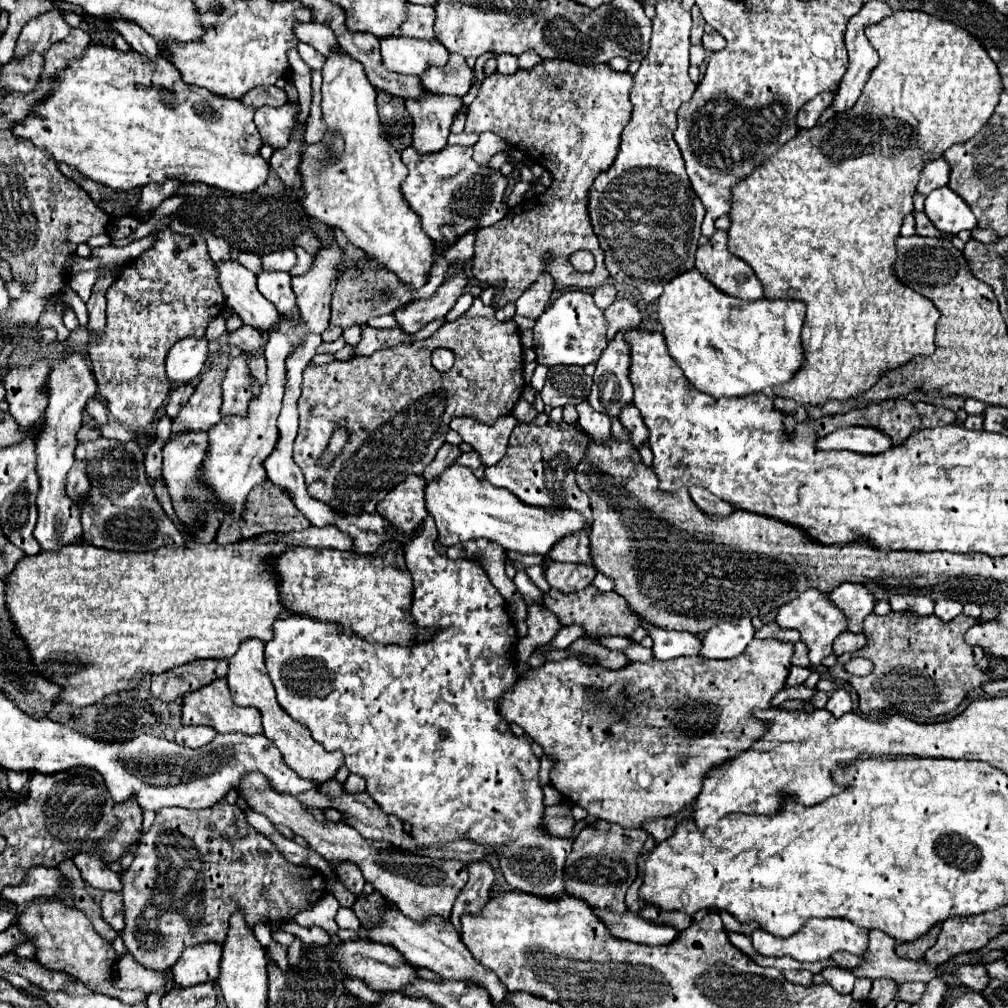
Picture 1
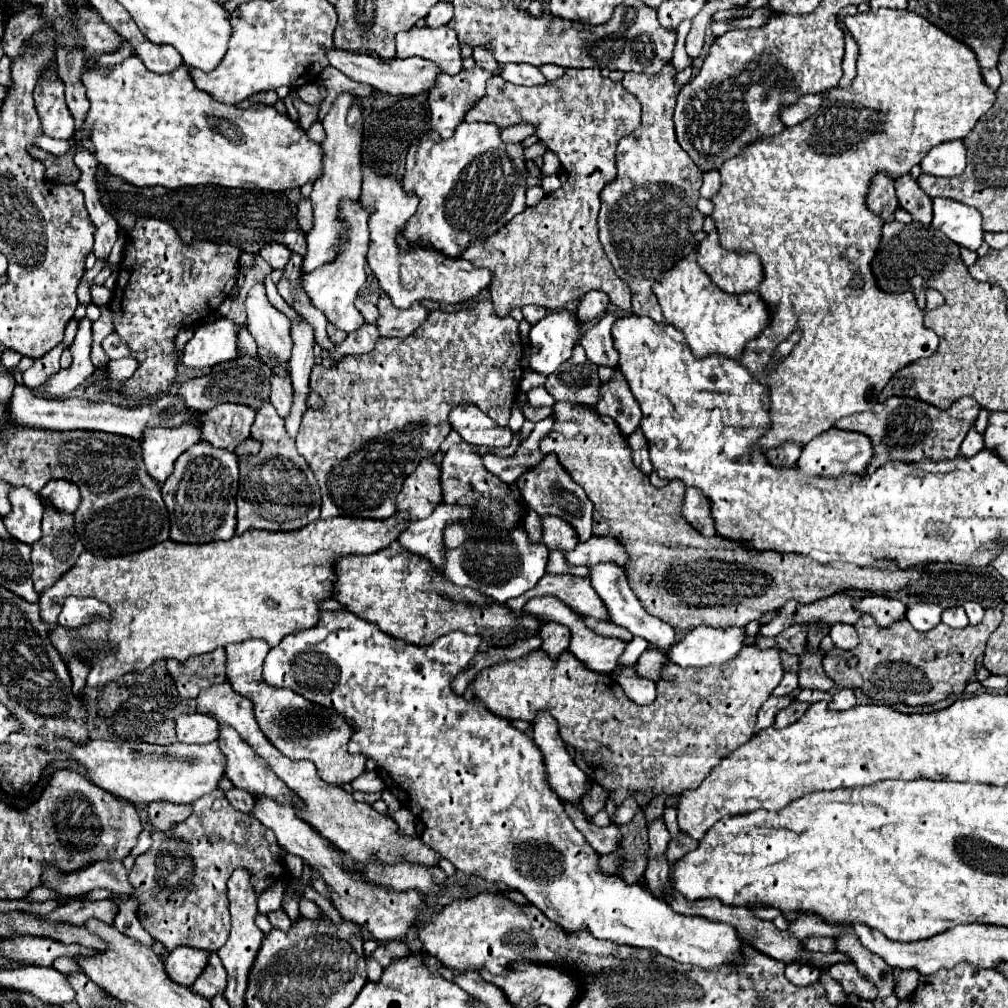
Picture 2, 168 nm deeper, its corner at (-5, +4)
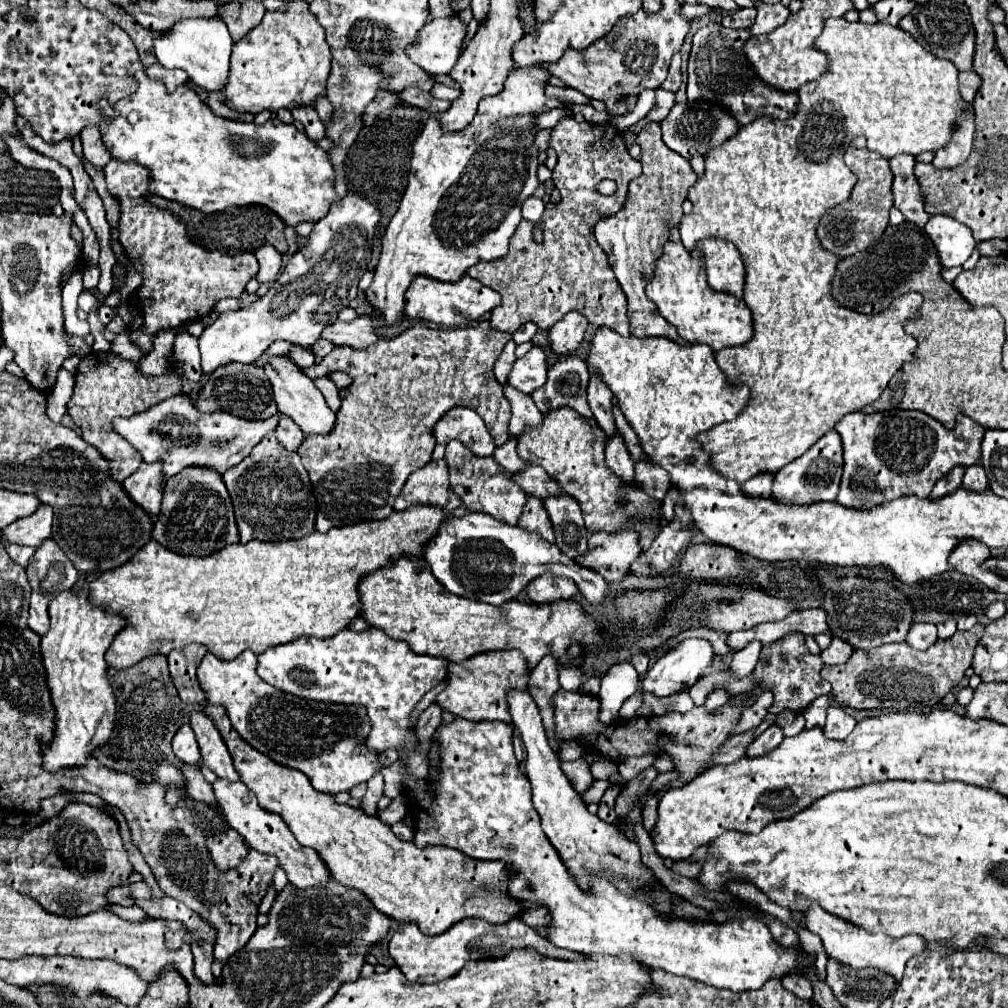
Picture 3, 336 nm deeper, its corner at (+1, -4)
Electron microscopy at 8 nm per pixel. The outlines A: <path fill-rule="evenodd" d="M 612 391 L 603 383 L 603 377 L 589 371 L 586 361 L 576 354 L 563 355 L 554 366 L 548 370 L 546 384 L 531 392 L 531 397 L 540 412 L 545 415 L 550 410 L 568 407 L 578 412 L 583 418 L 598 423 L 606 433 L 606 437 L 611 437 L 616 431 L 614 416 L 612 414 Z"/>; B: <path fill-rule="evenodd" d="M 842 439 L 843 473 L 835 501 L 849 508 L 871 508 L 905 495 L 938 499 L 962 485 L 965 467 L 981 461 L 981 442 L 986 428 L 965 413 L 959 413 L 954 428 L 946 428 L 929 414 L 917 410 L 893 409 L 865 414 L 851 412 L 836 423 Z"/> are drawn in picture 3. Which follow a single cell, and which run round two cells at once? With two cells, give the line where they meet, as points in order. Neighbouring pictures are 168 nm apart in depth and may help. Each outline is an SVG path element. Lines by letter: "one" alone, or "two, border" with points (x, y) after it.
A: two, border (592, 373), (589, 376), (586, 389), (586, 400), (592, 412), (592, 419)
B: two, border (964, 467), (961, 464), (957, 464), (942, 475), (935, 482), (928, 494), (929, 496)

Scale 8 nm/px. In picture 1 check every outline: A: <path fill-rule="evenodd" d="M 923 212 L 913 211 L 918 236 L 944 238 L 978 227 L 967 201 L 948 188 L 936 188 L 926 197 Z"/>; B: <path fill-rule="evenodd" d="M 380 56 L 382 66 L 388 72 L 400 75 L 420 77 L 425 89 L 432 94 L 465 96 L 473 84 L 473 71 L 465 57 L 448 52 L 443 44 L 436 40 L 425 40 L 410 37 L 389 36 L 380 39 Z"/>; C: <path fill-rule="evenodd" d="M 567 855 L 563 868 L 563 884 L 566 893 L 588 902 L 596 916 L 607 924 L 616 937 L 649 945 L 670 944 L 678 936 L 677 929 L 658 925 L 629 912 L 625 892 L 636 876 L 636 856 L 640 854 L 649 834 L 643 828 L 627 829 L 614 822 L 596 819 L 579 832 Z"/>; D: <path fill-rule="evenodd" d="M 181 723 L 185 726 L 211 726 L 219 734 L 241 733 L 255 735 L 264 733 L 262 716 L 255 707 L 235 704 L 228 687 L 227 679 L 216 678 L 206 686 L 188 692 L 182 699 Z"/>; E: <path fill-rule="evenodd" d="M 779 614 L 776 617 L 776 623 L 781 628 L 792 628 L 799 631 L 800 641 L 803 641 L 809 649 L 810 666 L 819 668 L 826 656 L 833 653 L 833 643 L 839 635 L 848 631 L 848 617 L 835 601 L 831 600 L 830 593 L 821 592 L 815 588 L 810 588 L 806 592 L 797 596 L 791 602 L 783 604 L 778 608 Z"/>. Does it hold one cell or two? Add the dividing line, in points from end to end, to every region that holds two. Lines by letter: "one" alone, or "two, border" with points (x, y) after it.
A: two, border (924, 211), (928, 218), (946, 235)
B: two, border (450, 53), (445, 63), (441, 66), (432, 65), (421, 77)
C: two, border (594, 910), (599, 909), (612, 913), (628, 911)
D: one
E: one

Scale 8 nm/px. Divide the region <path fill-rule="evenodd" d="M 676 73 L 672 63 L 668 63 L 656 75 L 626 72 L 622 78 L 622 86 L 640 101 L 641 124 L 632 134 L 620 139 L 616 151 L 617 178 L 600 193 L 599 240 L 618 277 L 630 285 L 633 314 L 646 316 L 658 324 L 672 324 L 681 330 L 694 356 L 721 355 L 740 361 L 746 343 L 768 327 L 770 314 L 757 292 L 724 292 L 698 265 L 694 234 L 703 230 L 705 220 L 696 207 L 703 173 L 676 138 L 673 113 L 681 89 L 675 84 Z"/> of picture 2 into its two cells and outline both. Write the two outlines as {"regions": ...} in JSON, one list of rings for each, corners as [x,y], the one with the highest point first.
{"regions":[[[[668,63],[656,75],[636,72],[624,74],[622,86],[640,101],[641,124],[632,134],[620,139],[616,151],[617,178],[607,184],[600,193],[601,207],[597,219],[600,243],[603,244],[618,277],[630,285],[631,312],[638,316],[646,316],[658,324],[665,323],[665,319],[652,286],[673,265],[687,256],[689,251],[698,246],[694,234],[703,230],[705,220],[696,207],[703,173],[678,144],[673,123],[673,113],[681,89],[680,85],[675,84],[676,73],[672,63]]],[[[697,246],[656,280],[652,291],[660,303],[665,323],[684,333],[697,357],[721,355],[740,361],[746,343],[757,338],[770,323],[767,306],[757,292],[729,294],[712,283],[708,273],[698,265]]]]}

